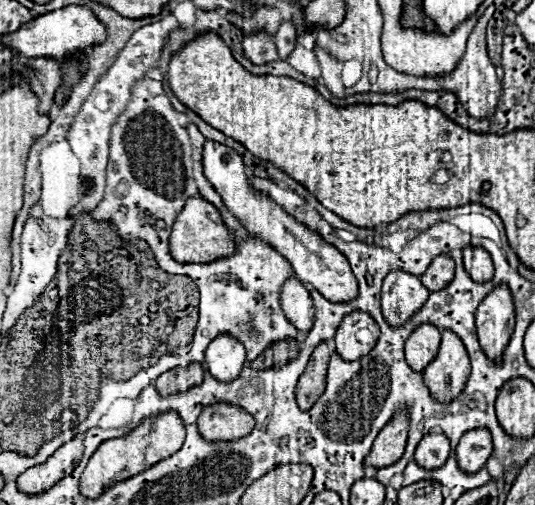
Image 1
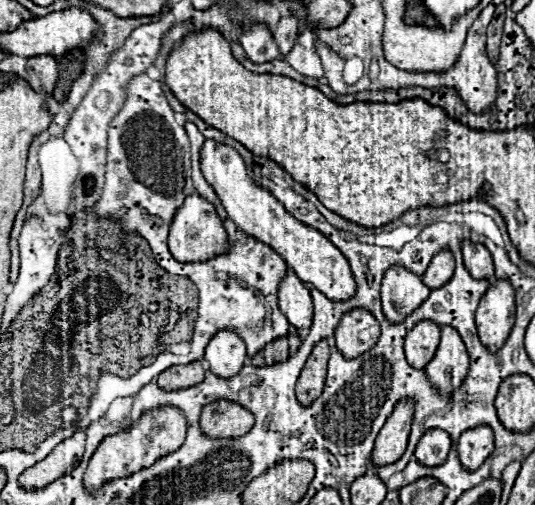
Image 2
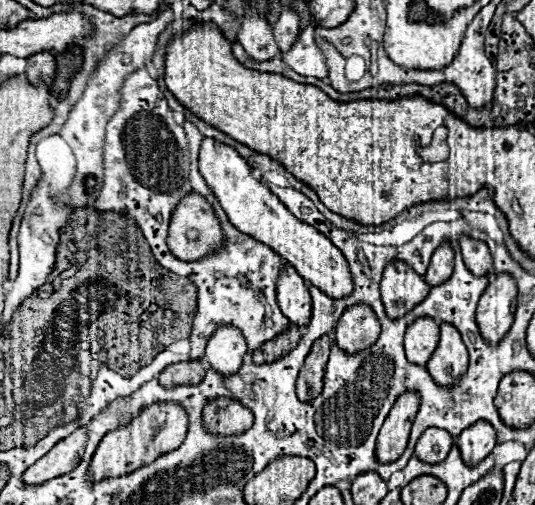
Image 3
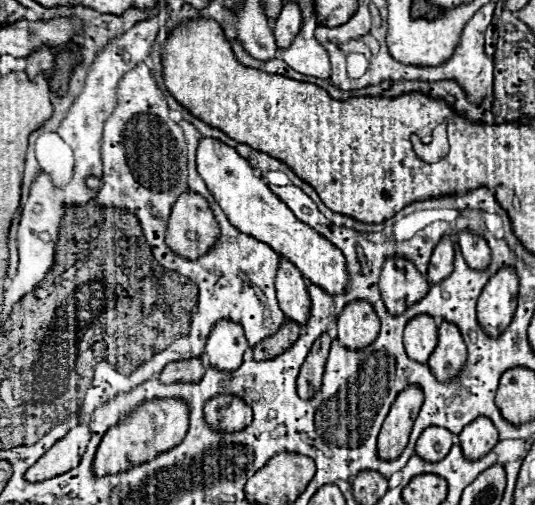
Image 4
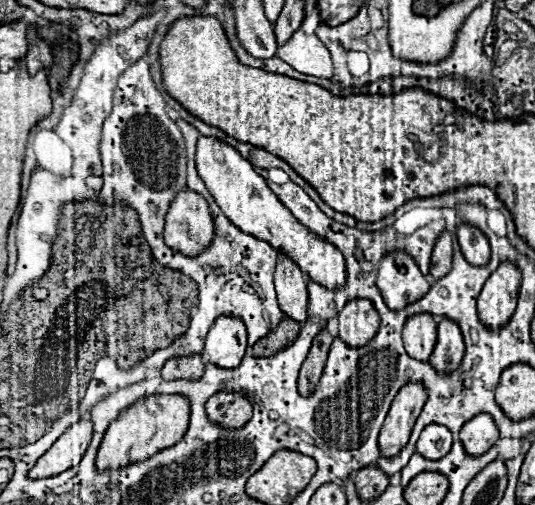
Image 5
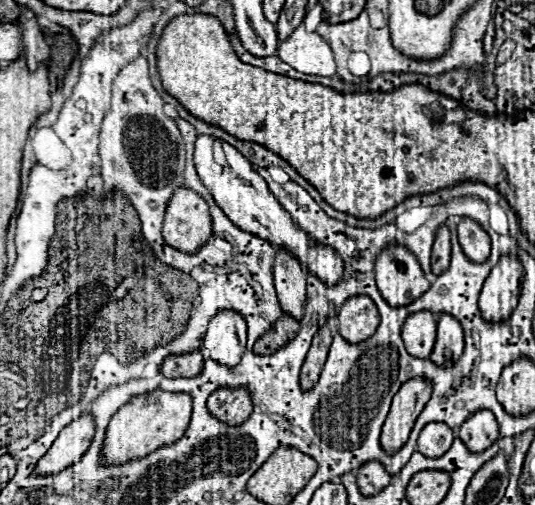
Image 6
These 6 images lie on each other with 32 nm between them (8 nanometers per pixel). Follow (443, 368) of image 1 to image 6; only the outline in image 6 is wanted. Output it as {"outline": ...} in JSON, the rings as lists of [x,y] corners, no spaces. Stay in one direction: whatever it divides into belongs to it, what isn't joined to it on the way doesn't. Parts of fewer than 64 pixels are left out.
{"outline":[[[450,314],[438,316],[438,336],[434,350],[430,354],[432,362],[436,364],[452,364],[458,360],[458,356],[464,350],[464,338],[462,338],[462,326],[460,322]]]}

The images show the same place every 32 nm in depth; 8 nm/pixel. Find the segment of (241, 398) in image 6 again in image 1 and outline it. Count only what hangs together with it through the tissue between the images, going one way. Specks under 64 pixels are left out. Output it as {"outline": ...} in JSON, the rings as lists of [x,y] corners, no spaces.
{"outline":[[[216,402],[202,410],[198,430],[206,440],[238,440],[254,428],[254,418],[240,406]]]}

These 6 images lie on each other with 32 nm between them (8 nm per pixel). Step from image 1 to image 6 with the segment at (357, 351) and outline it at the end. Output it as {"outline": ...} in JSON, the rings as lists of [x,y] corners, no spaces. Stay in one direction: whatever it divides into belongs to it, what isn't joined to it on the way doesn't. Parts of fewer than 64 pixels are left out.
{"outline":[[[350,296],[338,314],[340,320],[340,334],[356,344],[360,340],[366,340],[376,332],[380,324],[380,314],[370,296]]]}

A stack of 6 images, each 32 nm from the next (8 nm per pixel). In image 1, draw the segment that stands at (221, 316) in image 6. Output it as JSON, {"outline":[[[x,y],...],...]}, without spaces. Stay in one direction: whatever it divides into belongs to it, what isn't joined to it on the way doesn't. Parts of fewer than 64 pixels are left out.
{"outline":[[[220,334],[208,344],[206,362],[210,374],[218,380],[234,380],[246,362],[244,344],[232,334]]]}

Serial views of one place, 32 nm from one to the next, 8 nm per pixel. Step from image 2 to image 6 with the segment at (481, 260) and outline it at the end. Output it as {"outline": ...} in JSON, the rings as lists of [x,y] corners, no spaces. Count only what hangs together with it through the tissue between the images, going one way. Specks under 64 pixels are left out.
{"outline":[[[462,216],[458,222],[458,240],[464,248],[464,254],[470,260],[486,260],[490,256],[490,236],[488,232],[472,218]]]}

